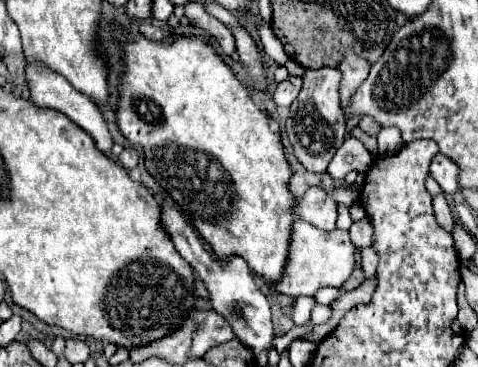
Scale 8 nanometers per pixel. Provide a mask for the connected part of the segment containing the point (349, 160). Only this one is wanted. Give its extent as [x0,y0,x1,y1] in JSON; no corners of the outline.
[327,138,371,180]

